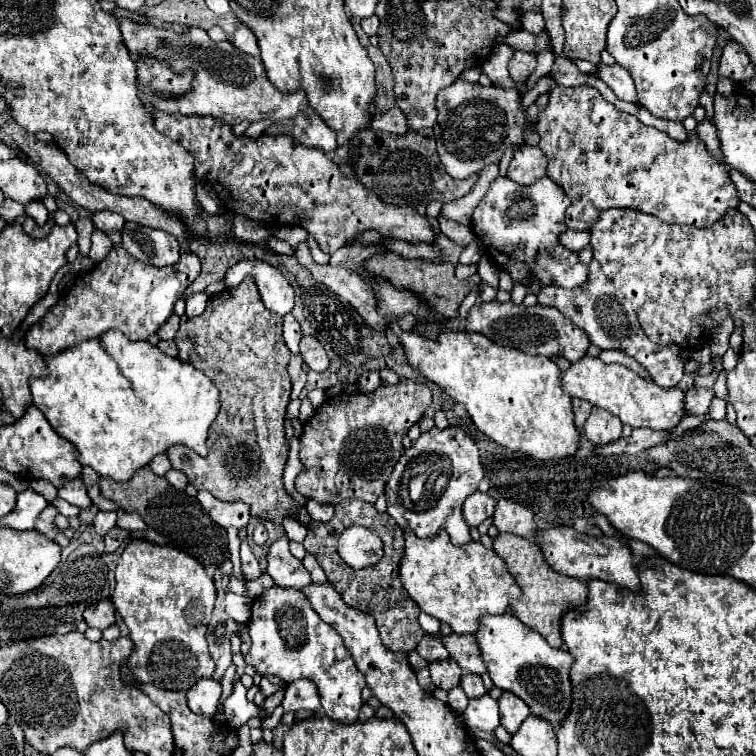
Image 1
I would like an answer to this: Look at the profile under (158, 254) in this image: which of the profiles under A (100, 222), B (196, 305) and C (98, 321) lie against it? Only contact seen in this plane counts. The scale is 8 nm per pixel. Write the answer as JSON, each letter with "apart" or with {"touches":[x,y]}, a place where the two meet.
{"A":{"touches":[121,233]},"B":"apart","C":{"touches":[147,263]}}

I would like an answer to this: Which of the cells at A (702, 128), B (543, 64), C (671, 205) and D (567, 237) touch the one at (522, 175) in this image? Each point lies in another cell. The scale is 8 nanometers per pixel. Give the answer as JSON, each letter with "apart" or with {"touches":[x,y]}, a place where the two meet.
{"A":"apart","B":"apart","C":{"touches":[546,157]},"D":"apart"}

